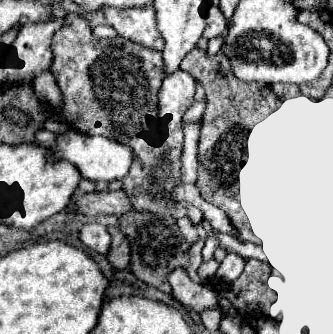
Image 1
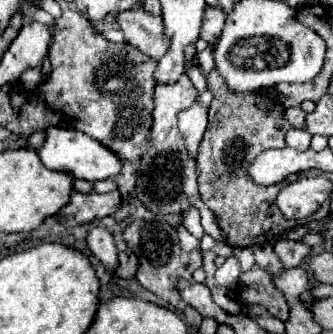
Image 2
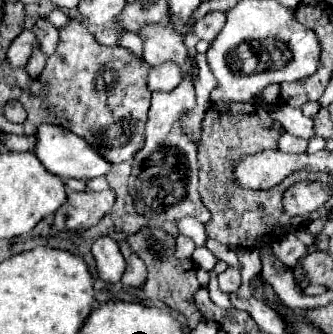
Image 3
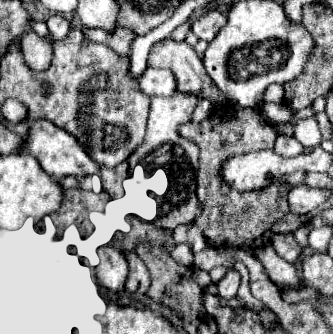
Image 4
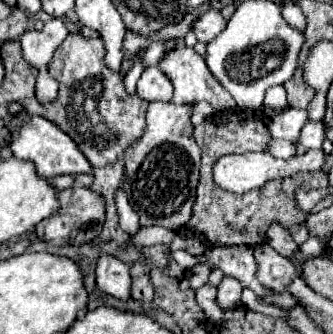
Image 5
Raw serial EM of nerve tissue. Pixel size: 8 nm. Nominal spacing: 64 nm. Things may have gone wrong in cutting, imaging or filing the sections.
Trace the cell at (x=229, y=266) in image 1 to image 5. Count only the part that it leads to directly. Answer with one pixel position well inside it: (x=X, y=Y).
(x=229, y=290)

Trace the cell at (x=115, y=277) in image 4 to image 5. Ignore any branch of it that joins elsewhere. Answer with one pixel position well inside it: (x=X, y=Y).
(x=113, y=275)

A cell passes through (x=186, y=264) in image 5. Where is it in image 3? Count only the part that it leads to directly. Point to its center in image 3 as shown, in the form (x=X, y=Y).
(x=186, y=247)

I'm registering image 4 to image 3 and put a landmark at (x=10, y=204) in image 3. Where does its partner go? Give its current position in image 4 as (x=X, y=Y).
(x=10, y=204)

